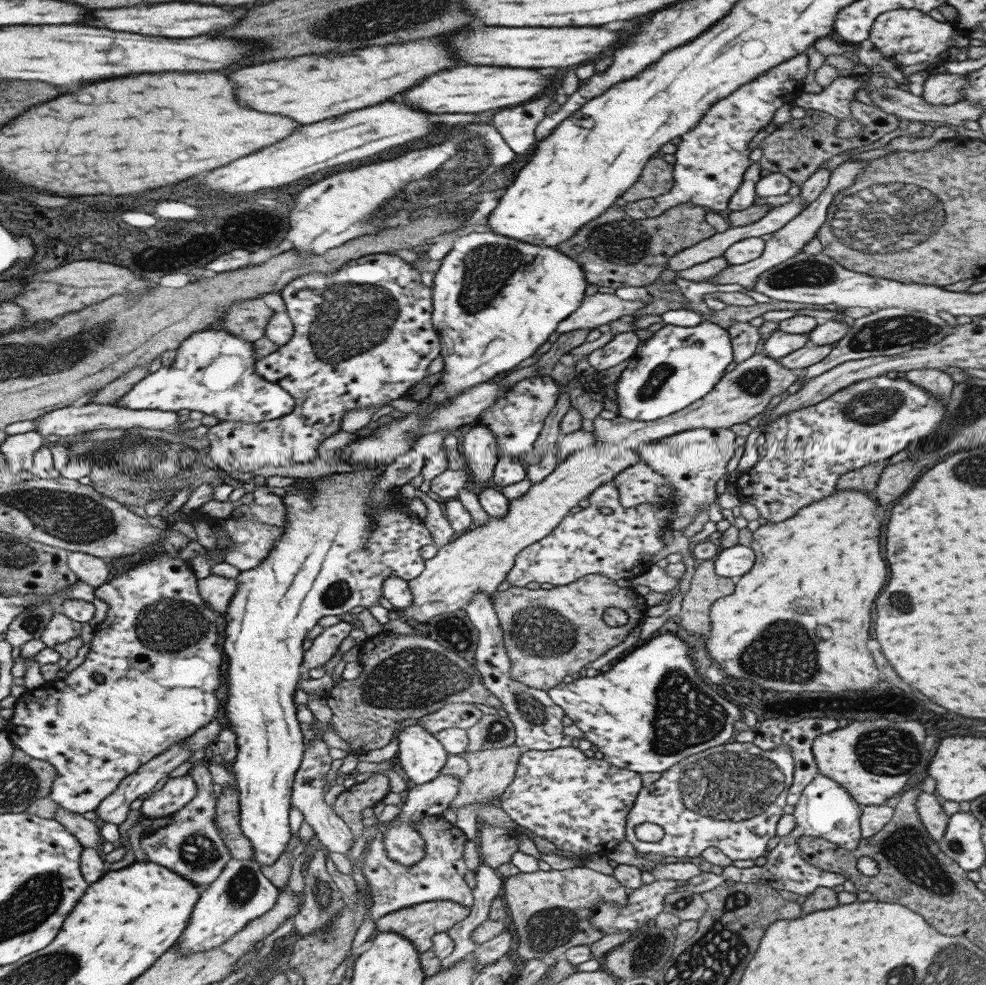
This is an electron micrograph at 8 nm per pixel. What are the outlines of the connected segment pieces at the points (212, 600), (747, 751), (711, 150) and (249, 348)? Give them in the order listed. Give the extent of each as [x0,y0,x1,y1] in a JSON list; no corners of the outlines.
[[197,575,237,615],[624,741,794,862],[623,54,808,220],[109,327,293,422]]

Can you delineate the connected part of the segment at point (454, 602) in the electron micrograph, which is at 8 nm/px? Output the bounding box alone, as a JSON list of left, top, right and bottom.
[397,354,800,626]

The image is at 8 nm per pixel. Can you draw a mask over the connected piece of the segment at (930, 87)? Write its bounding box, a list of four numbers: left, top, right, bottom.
[919,74,967,106]

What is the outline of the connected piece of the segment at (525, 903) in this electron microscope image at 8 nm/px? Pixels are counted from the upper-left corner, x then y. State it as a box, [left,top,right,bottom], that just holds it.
[502,865,629,965]

